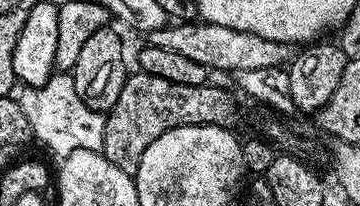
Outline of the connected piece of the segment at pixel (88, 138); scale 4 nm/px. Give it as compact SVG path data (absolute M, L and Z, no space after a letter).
M57 71L45 85L26 87L19 104L29 120L32 136L49 147L56 158L62 159L77 149L102 150L106 116L100 111L89 109L77 97L74 74Z

